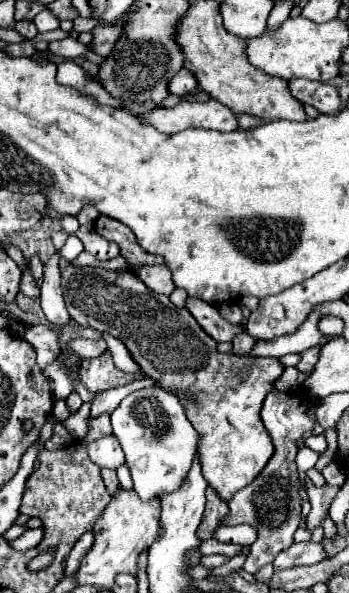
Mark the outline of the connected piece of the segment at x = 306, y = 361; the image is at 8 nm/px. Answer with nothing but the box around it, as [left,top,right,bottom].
[296,348,318,374]

